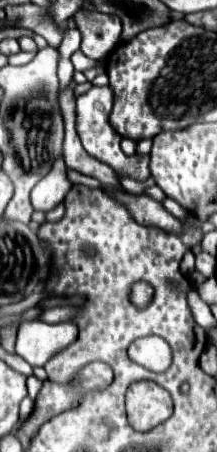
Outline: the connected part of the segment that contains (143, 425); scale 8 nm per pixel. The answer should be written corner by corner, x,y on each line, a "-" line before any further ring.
145,381
145,409
139,409
139,415
129,415
129,423
141,432
162,423
173,411
169,393
155,381

